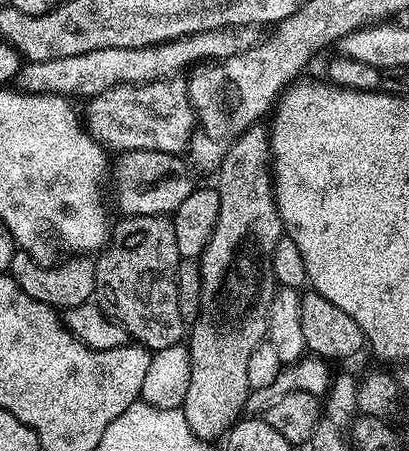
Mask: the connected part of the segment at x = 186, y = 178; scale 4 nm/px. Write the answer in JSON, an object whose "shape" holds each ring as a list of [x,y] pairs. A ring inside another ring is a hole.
{"shape":[[[130,149],[121,152],[117,157],[120,158],[114,161],[110,169],[110,183],[112,179],[112,185],[116,188],[116,201],[120,204],[122,211],[121,214],[129,217],[171,215],[178,207],[182,207],[186,195],[192,193],[194,188],[193,170],[183,156],[163,153],[162,151]]]}

